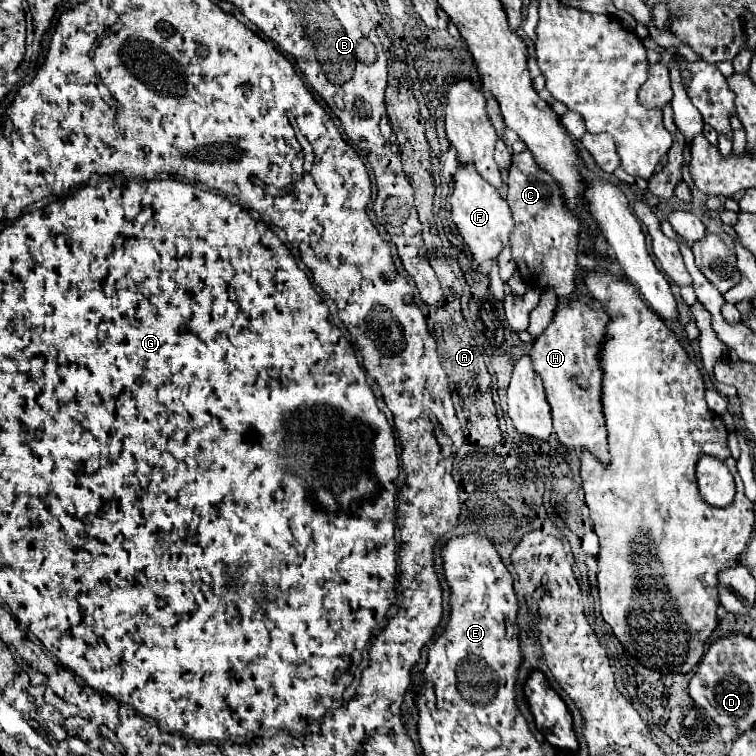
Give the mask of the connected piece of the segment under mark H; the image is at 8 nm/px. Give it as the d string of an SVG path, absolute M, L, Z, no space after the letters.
M565 305L555 313L545 333L535 339L529 351L533 369L543 381L547 401L553 411L553 431L557 433L559 443L579 453L591 453L605 467L609 465L609 449L601 405L603 369L597 357L601 353L607 323L609 315L605 311L591 309L591 315L585 317L585 311L579 305Z

